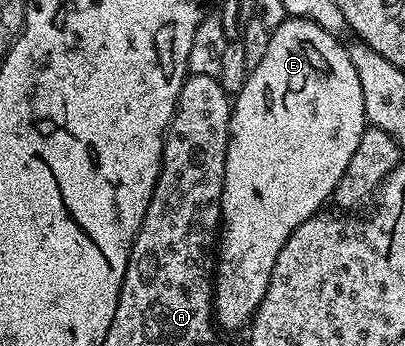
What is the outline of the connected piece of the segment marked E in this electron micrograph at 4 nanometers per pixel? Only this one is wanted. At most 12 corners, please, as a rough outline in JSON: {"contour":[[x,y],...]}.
{"contour":[[288,17],[235,94],[212,312],[240,329],[366,128]]}

